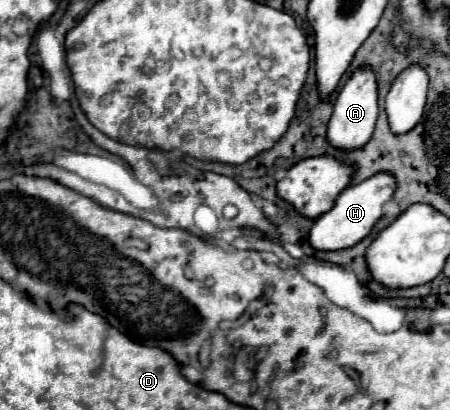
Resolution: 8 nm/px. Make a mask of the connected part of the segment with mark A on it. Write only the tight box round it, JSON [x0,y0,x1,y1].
[326,67,378,151]

